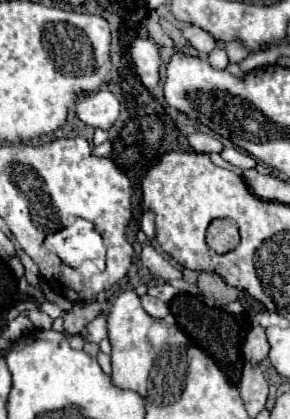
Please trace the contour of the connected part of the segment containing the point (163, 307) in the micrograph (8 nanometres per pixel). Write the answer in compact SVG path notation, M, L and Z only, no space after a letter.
M143 296L141 298L141 304L143 304L143 310L153 316L153 318L167 318L169 316L169 308L165 302L161 302L159 298L153 298L153 296Z

